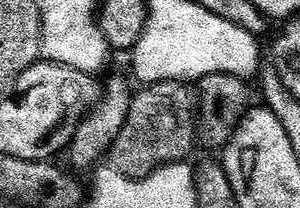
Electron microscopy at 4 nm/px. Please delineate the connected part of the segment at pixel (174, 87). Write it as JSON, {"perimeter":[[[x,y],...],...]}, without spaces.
{"perimeter":[[[180,81],[146,84],[133,93],[131,111],[127,111],[127,123],[119,131],[119,139],[111,147],[108,164],[119,175],[132,181],[147,179],[165,165],[180,165],[190,160],[193,140],[199,134],[195,118],[195,97],[188,93]]]}

